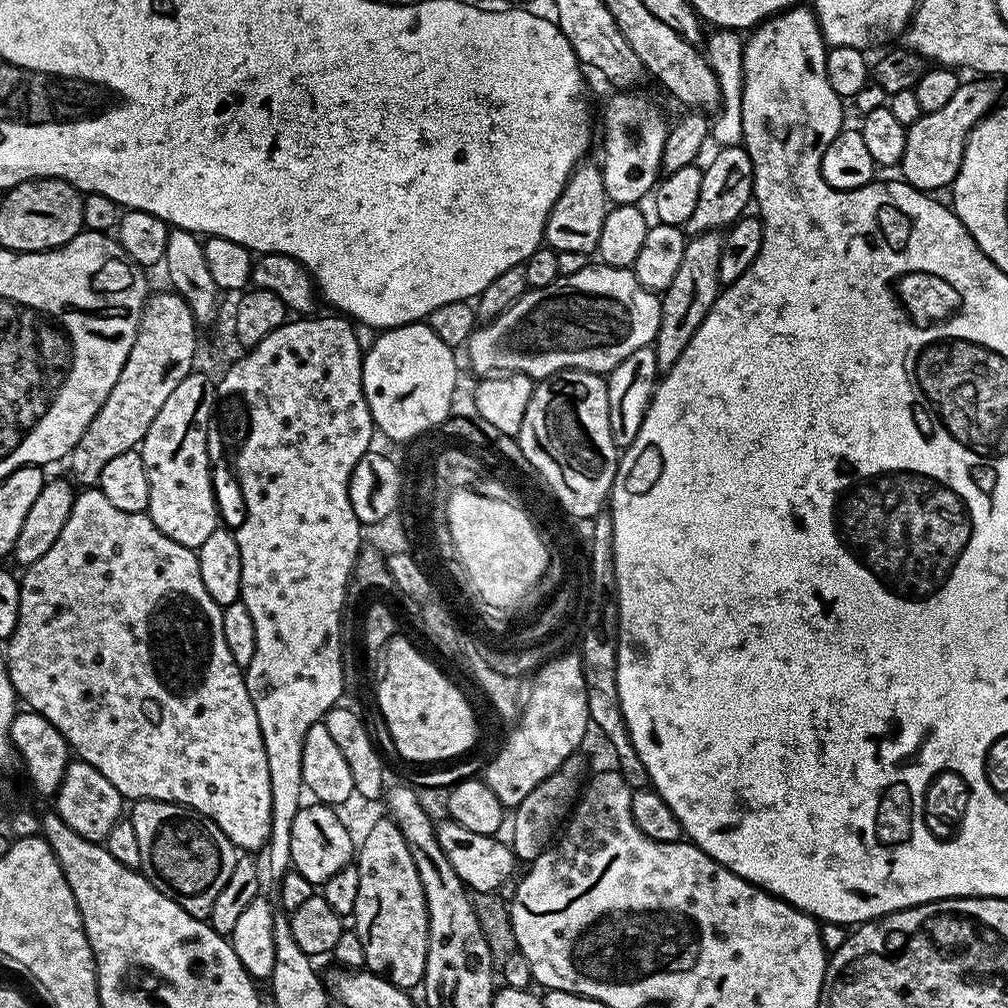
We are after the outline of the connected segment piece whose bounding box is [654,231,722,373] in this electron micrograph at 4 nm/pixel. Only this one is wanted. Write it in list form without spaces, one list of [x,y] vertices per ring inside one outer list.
[[[719,231],[695,233],[687,241],[682,262],[679,263],[673,280],[662,292],[660,325],[654,341],[656,367],[661,373],[669,372],[674,366],[674,362],[678,362],[678,358],[682,358],[682,350],[686,350],[686,346],[690,346],[690,338],[694,338],[698,326],[702,326],[706,314],[710,314],[716,297],[722,291],[722,285],[718,278],[721,243],[722,236]]]

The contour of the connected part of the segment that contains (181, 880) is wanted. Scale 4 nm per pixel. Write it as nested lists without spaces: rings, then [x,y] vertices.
[[[137,800],[131,805],[130,819],[142,854],[139,871],[166,898],[178,902],[186,914],[207,920],[214,898],[222,894],[222,886],[234,874],[238,849],[218,830],[210,818],[186,804],[171,804],[161,800]]]

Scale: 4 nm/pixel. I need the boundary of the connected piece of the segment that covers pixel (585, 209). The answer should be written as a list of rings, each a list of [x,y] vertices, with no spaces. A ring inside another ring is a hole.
[[[584,162],[572,173],[558,202],[550,210],[548,225],[544,231],[547,247],[555,252],[574,250],[575,252],[596,252],[598,238],[602,234],[602,222],[606,218],[610,201],[604,189],[604,173],[589,162]]]

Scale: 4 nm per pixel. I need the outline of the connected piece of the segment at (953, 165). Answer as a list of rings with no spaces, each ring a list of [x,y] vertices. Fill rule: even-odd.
[[[972,78],[965,79],[960,89],[942,106],[942,110],[934,110],[921,114],[916,121],[907,125],[906,150],[902,154],[898,165],[899,175],[904,183],[920,189],[921,192],[935,193],[935,188],[947,189],[955,180],[958,170],[962,166],[964,144],[972,128],[993,108],[997,107],[1001,99],[1000,88],[995,79]]]

